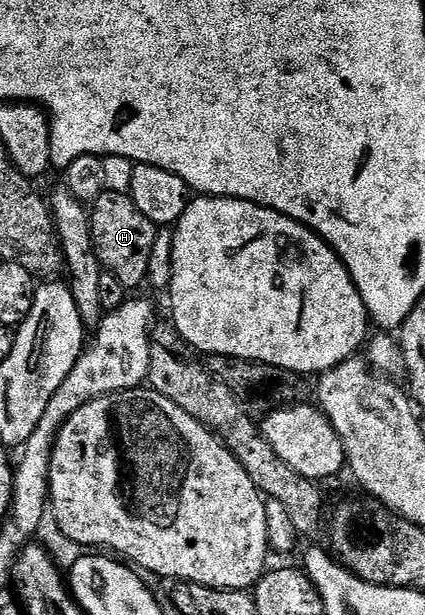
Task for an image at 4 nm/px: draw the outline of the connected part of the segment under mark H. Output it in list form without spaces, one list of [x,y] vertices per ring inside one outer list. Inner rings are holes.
[[[112,205],[108,210],[100,209],[97,213],[91,214],[92,218],[92,238],[96,254],[100,260],[101,266],[107,272],[114,274],[128,291],[134,291],[148,277],[148,268],[154,265],[153,253],[158,226],[150,219],[146,219],[141,213],[137,213],[135,208],[119,209]]]

